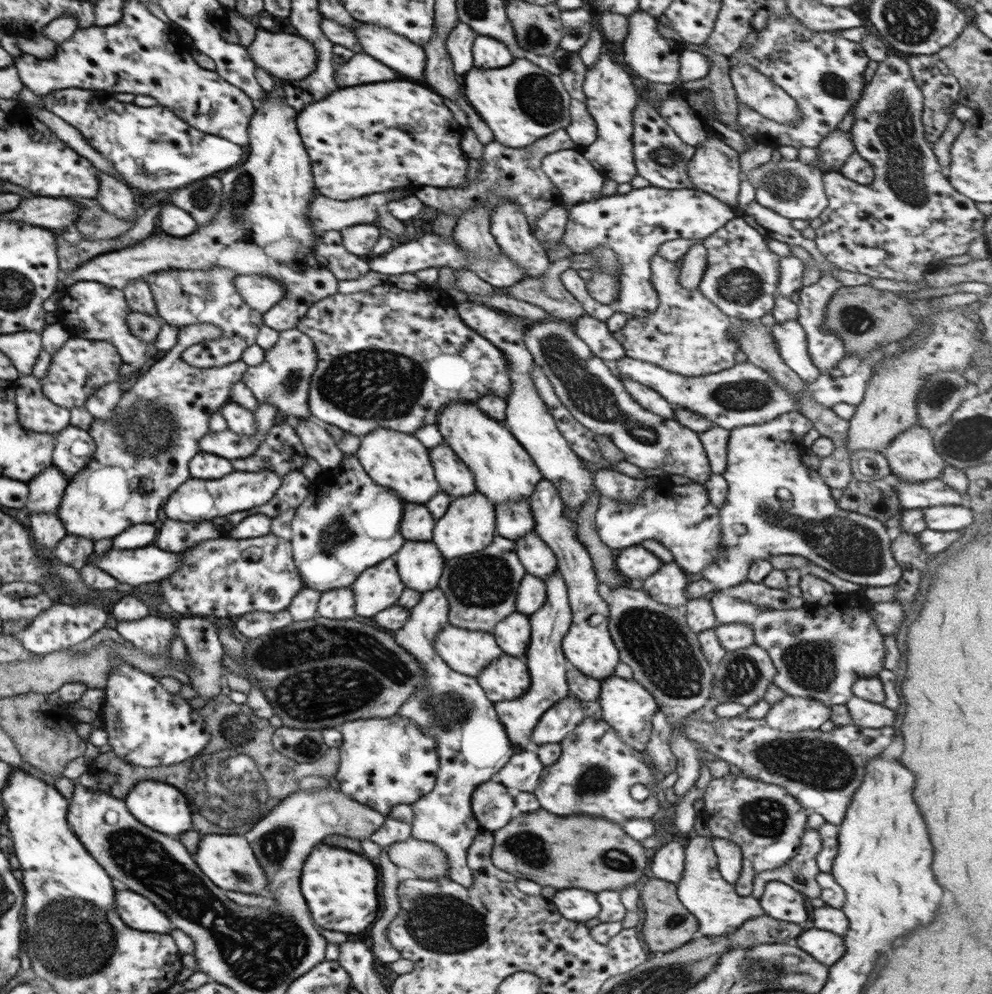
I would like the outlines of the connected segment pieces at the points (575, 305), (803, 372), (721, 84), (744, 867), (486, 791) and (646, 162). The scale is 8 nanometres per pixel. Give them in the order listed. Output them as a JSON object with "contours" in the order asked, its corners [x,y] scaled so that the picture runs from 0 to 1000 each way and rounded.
{"contours":[[[[576,258],[554,265],[544,280],[526,280],[505,295],[546,310],[555,320],[578,324],[589,317],[587,308],[567,287],[565,276],[575,270]]],[[[802,321],[781,325],[775,330],[783,356],[803,378],[811,384],[820,384],[825,372],[820,368],[813,350],[813,336]]],[[[690,43],[689,48],[715,57],[717,67],[715,67],[715,71],[711,74],[710,78],[692,82],[686,88],[698,92],[706,90],[715,91],[719,95],[719,107],[721,107],[724,121],[732,128],[735,128],[736,131],[747,136],[751,140],[753,150],[759,149],[761,145],[755,139],[756,136],[747,133],[747,128],[743,123],[742,96],[735,79],[736,66],[734,64],[734,57],[729,54],[716,52],[708,44]]],[[[733,778],[731,781],[718,783],[709,793],[707,804],[710,830],[717,841],[740,847],[746,853],[746,876],[740,887],[741,897],[745,901],[757,899],[757,887],[761,879],[769,875],[779,875],[787,871],[802,858],[806,843],[813,834],[814,816],[787,790],[775,789],[771,786],[757,785],[748,778]]],[[[489,786],[477,794],[474,812],[487,836],[496,839],[503,833],[508,833],[515,825],[517,803],[511,797],[515,796],[506,789],[496,786]]],[[[644,101],[644,105],[638,109],[637,129],[637,158],[642,177],[649,179],[654,186],[670,191],[700,188],[693,177],[692,165],[701,155],[701,149],[684,141],[653,101]]]]}

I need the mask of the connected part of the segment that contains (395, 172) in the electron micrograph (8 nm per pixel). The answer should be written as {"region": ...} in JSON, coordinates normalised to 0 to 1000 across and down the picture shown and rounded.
{"region":[[[404,80],[381,81],[378,85],[364,85],[354,88],[347,88],[346,91],[334,93],[328,100],[309,106],[301,116],[298,117],[298,131],[302,138],[303,144],[307,149],[310,160],[313,161],[314,177],[318,195],[329,197],[334,201],[354,201],[355,199],[367,198],[378,194],[387,194],[396,190],[406,190],[407,192],[418,192],[427,187],[439,189],[453,189],[455,187],[469,187],[470,180],[477,178],[476,163],[471,159],[467,152],[463,151],[463,142],[469,131],[455,117],[452,109],[448,107],[447,99],[439,95],[430,87],[424,89],[425,84],[414,85],[414,82],[404,82]]]}

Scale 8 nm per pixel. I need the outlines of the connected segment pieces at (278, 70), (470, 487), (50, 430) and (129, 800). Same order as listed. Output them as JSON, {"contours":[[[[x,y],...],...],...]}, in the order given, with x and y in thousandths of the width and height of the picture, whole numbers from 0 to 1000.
{"contours":[[[[267,29],[257,31],[255,42],[250,44],[250,54],[256,67],[261,67],[278,81],[299,81],[318,70],[318,50],[301,35],[273,34]]],[[[449,446],[431,453],[431,460],[446,495],[459,502],[479,494],[475,474]]],[[[21,377],[14,386],[17,421],[23,431],[53,438],[69,428],[71,414],[53,406],[42,395],[36,379]]],[[[143,785],[137,787],[127,799],[124,806],[130,819],[156,837],[178,843],[181,839],[194,835],[193,817],[189,811],[191,797],[181,796],[165,786]]]]}

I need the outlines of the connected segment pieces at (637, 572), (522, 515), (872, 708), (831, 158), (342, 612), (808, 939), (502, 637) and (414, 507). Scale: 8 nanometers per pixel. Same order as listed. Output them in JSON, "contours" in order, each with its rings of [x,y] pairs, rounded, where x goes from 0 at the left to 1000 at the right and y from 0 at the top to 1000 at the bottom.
{"contours":[[[[645,547],[626,552],[620,559],[620,574],[632,586],[641,582],[650,585],[666,572],[666,564]]],[[[531,501],[516,503],[498,510],[498,537],[520,543],[536,533],[538,523],[531,507]]],[[[859,700],[852,708],[860,729],[870,732],[898,731],[902,715],[888,707],[878,707]]],[[[842,129],[840,134],[828,141],[823,151],[823,160],[830,163],[831,171],[846,172],[852,160],[862,152],[862,148],[858,144],[857,133],[847,133]]],[[[353,591],[336,593],[323,598],[319,619],[333,624],[352,624],[357,621],[357,602]]],[[[816,934],[808,937],[800,945],[803,954],[807,954],[809,958],[814,958],[816,962],[820,962],[824,968],[838,972],[842,970],[852,954],[850,954],[850,946],[838,938],[832,938],[826,934]]],[[[518,615],[501,626],[495,637],[506,657],[527,661],[534,641],[532,621]]],[[[406,505],[401,532],[408,544],[433,544],[438,525],[428,508]]]]}

